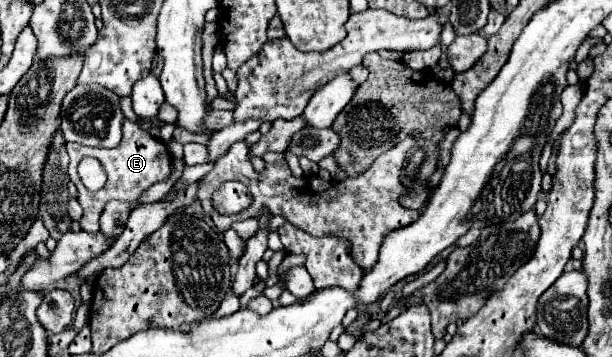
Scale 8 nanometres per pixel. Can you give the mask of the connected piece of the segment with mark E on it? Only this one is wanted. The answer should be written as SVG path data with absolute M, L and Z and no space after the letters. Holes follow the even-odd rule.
M125 119L125 123L123 123L123 139L115 149L97 149L97 147L85 147L85 145L79 145L79 143L67 143L67 153L71 157L71 161L69 161L69 177L71 177L73 185L77 187L77 191L79 191L77 201L81 203L81 207L85 211L83 219L81 219L81 227L85 231L99 231L99 215L101 215L105 203L109 203L113 199L133 203L133 201L137 201L141 197L141 193L145 189L149 189L151 185L167 179L169 173L171 173L171 155L169 155L165 143L155 139L151 133L143 131L137 123L133 123L129 119ZM83 157L99 159L99 163L103 165L103 169L107 173L105 187L101 187L95 193L87 191L85 185L81 183L79 175L77 175L77 165L79 165L79 161Z

